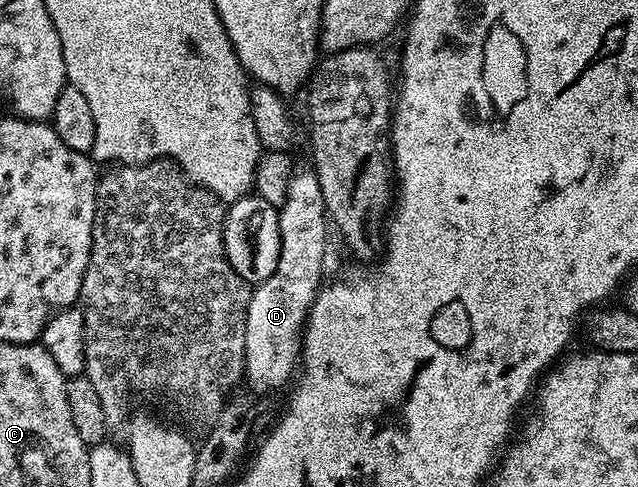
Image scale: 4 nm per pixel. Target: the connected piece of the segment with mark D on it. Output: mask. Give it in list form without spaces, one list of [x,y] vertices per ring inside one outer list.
[[[299,168],[294,172],[290,180],[286,202],[278,209],[278,226],[282,234],[280,235],[280,259],[276,263],[276,271],[267,281],[257,282],[256,288],[251,292],[250,302],[248,303],[248,319],[246,320],[246,368],[244,370],[244,377],[247,382],[250,380],[251,386],[249,385],[249,388],[255,394],[261,395],[261,393],[268,392],[269,389],[278,389],[290,376],[290,380],[295,376],[296,366],[300,361],[300,338],[304,332],[306,317],[310,314],[310,304],[314,302],[314,297],[318,294],[319,288],[324,281],[324,278],[322,278],[322,264],[326,261],[326,225],[328,229],[328,214],[326,212],[326,204],[324,203],[324,195],[320,191],[318,176],[314,173],[313,168]]]

